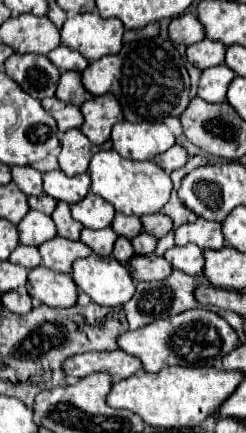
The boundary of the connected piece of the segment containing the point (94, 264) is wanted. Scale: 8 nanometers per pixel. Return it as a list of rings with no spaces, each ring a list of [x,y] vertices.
[[[90,255],[76,259],[72,279],[98,305],[124,305],[136,289],[130,271],[114,257]]]

